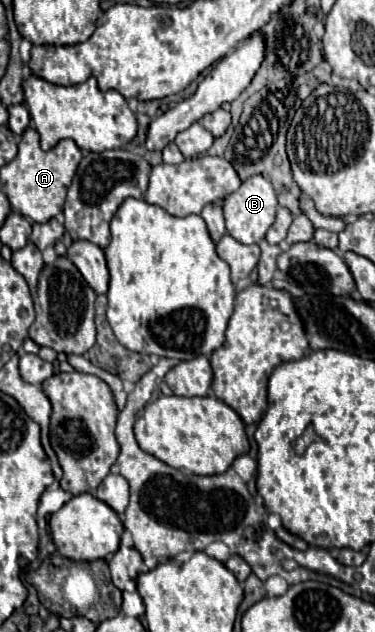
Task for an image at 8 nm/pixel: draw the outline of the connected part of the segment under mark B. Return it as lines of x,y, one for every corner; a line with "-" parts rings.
261,174
243,180
241,186
223,200
223,216
225,216
227,234
231,234
241,244
257,244
259,240
265,238
265,232
271,228
277,206
279,206
277,196
269,180
265,180

